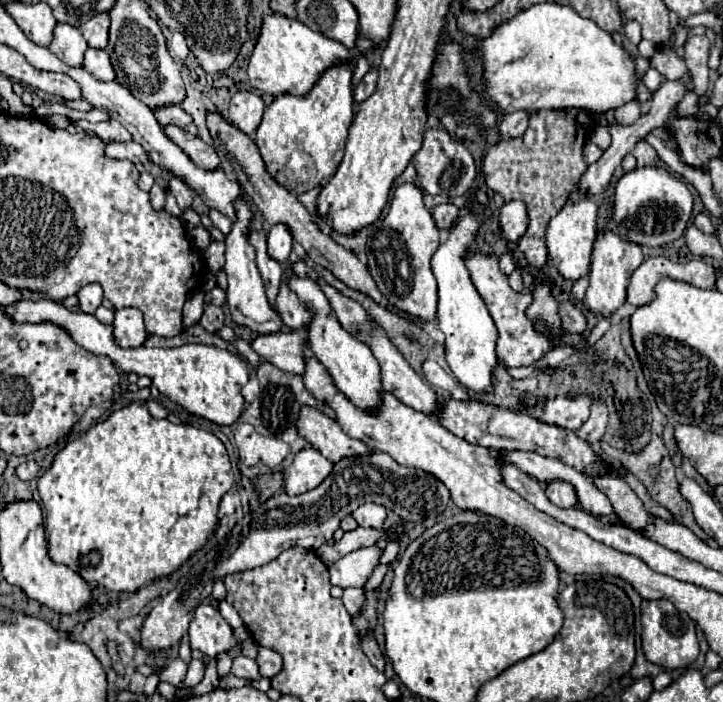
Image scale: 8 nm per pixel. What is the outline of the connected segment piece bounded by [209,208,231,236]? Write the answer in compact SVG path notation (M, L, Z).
M211 208L211 210L209 210L209 218L211 218L211 222L213 222L225 236L229 234L229 230L231 230L231 220L229 220L225 214L221 214L219 210Z

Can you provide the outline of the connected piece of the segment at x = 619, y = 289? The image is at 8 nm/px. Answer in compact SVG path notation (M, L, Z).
M603 230L593 246L593 262L591 262L591 274L589 274L589 288L585 294L585 306L593 314L601 314L605 318L613 316L625 302L625 288L629 284L629 274L633 268L637 268L643 262L641 246L635 246L633 242L621 240L613 232Z

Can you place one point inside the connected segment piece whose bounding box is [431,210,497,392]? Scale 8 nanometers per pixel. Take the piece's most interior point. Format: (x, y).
(470, 334)

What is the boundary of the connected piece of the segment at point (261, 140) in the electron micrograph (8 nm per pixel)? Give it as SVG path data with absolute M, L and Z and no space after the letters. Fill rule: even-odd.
M353 60L339 62L327 68L305 96L281 94L265 108L257 128L257 148L267 172L293 194L325 184L343 160L347 128L353 122L353 68ZM293 154L297 154L297 164L291 162Z

